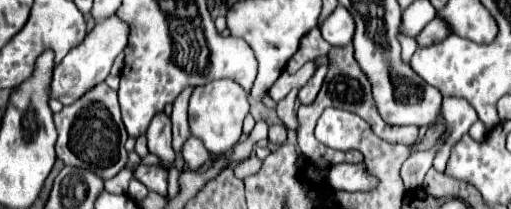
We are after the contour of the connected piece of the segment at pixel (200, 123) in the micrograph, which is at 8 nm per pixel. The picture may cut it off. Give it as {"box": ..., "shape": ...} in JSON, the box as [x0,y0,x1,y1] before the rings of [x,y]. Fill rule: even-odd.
{"box":[188,79,248,155],"shape":[[[220,79],[212,81],[208,85],[196,87],[190,97],[188,107],[188,121],[190,121],[190,133],[206,145],[210,155],[224,155],[230,151],[242,135],[242,121],[248,113],[248,97],[246,91],[234,83],[232,79]]]}

